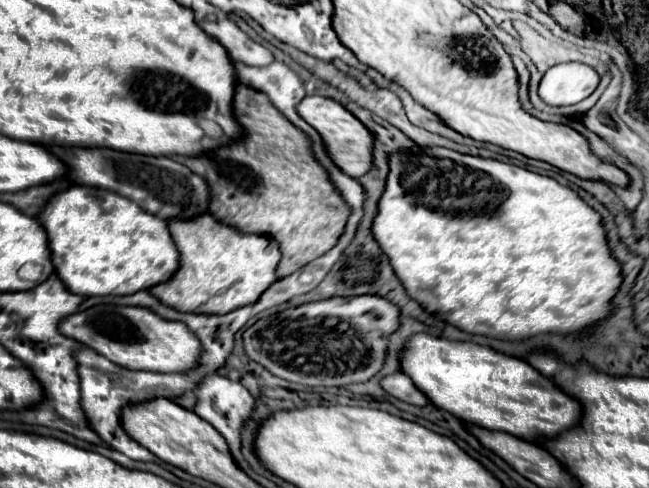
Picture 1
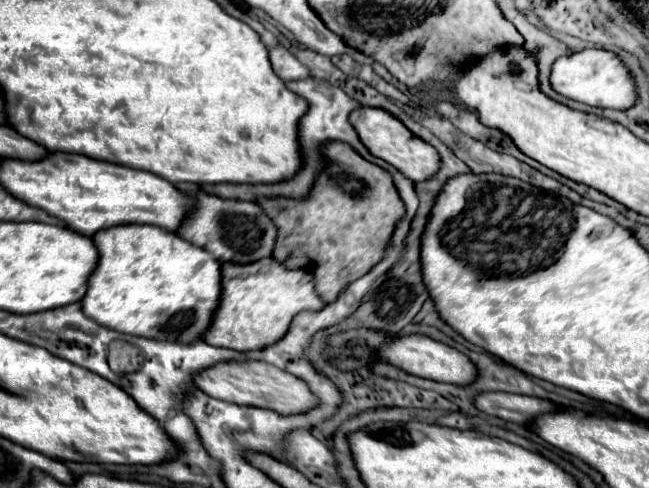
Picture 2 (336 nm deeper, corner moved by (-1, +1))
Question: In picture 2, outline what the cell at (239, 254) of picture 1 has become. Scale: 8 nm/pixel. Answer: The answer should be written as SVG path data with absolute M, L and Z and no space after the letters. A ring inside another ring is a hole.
M274 258L254 264L222 264L222 298L214 314L212 328L204 340L210 346L230 348L236 352L264 350L288 334L290 322L298 312L320 310L324 302L316 296L314 276L308 270L288 270Z

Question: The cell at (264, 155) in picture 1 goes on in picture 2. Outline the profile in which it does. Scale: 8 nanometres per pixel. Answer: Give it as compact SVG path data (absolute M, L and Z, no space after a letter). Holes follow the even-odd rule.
M330 142L324 148L324 156L328 158L328 168L322 170L312 194L306 200L266 198L260 200L260 206L278 226L278 240L272 256L284 268L312 268L316 278L316 292L326 304L330 304L352 280L364 276L384 258L386 250L390 248L390 238L396 230L396 224L404 218L406 210L392 182L392 176L380 166L358 156L358 152L350 144Z

